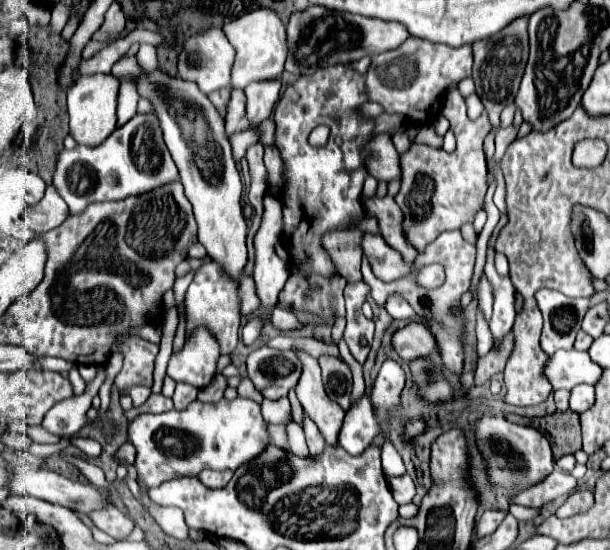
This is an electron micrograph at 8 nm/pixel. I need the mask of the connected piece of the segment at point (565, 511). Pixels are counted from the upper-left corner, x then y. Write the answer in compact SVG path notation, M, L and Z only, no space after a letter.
M583 489L577 493L571 493L569 499L557 509L557 517L559 519L567 519L573 517L577 513L585 513L589 507L593 507L593 491L591 489Z

